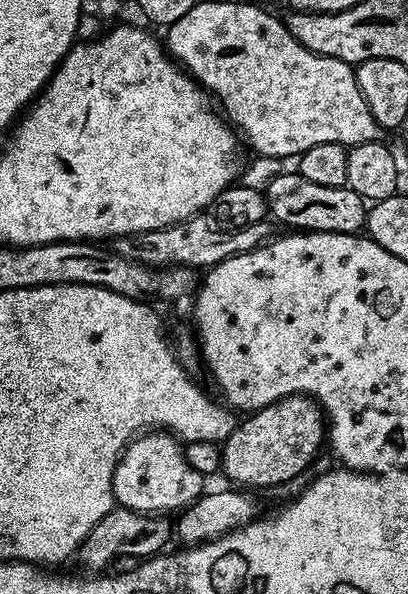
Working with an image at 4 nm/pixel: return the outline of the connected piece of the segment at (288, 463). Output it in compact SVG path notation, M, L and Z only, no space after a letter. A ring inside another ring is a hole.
M287 395L262 409L251 412L239 420L238 426L230 437L225 439L220 453L223 474L233 479L233 484L244 489L252 487L276 487L279 483L288 483L296 479L316 459L316 454L326 443L326 420L320 404L307 395Z

